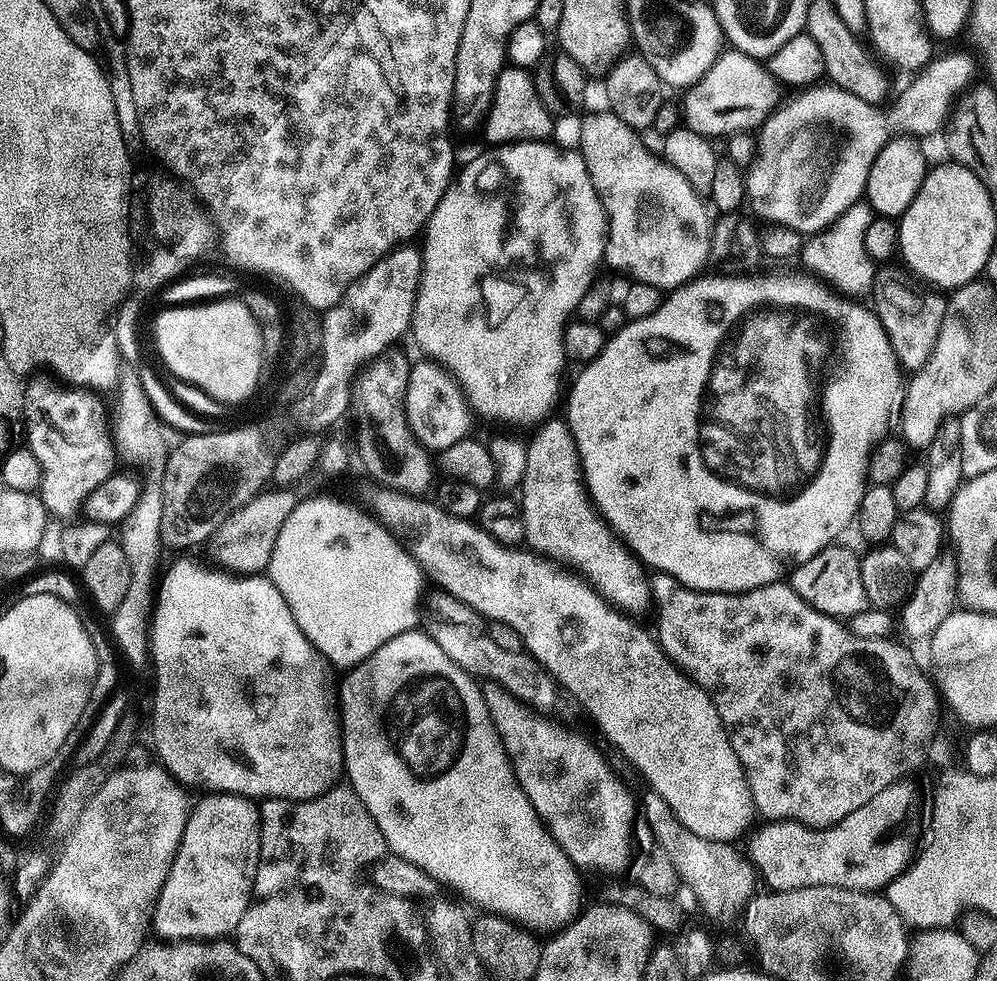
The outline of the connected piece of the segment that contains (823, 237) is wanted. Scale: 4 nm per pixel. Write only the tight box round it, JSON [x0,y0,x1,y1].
[798,202,878,297]

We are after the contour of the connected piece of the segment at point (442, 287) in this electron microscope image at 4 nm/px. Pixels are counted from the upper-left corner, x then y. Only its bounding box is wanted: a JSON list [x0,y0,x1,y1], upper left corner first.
[410,140,608,426]

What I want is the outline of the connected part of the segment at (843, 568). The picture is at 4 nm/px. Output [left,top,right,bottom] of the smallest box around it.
[790,542,870,618]

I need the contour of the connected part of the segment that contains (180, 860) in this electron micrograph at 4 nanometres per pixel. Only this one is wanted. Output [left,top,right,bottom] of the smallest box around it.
[151,792,260,942]

